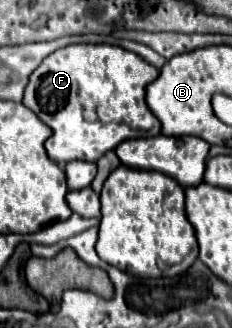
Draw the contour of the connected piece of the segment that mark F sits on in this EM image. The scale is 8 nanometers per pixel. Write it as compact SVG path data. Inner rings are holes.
M74 44L74 46L60 48L44 58L44 62L34 70L26 86L22 104L34 110L34 114L38 114L38 118L52 128L54 134L46 140L44 146L48 156L56 164L70 162L70 160L96 162L106 152L114 150L118 142L124 142L126 138L140 138L140 136L126 136L126 134L160 134L162 126L144 100L146 86L156 78L158 78L158 70L134 52L110 44Z

